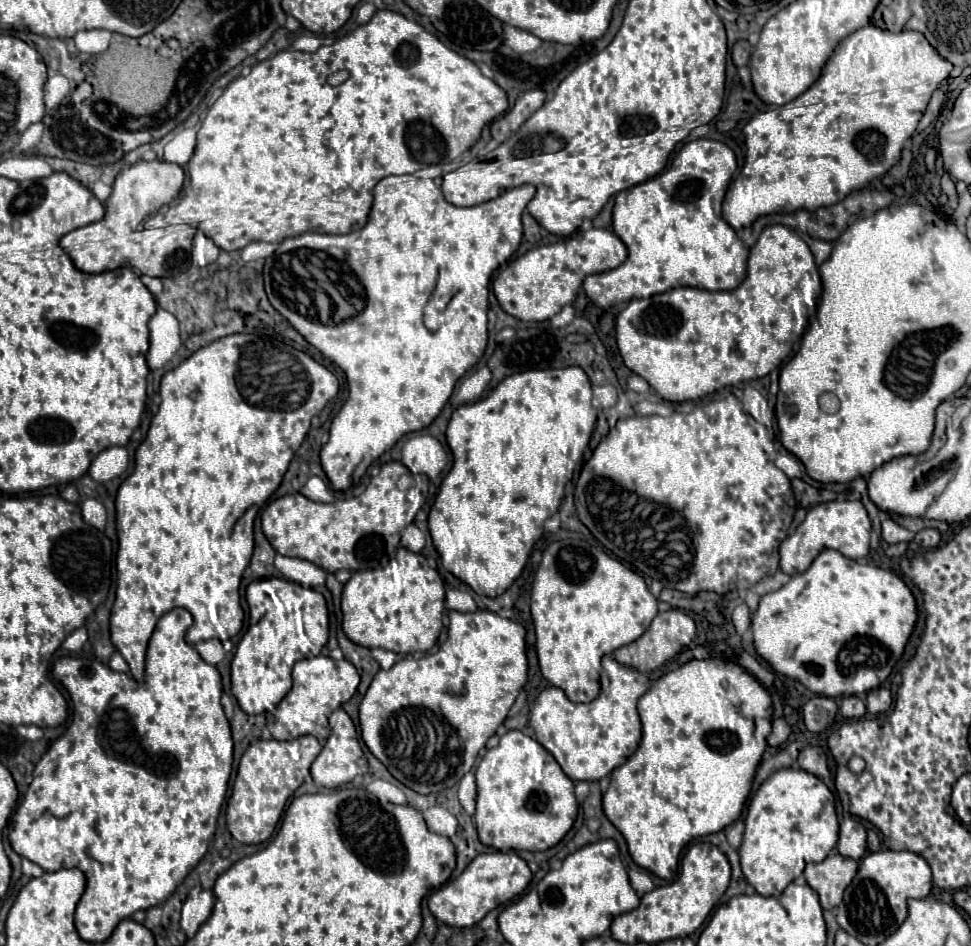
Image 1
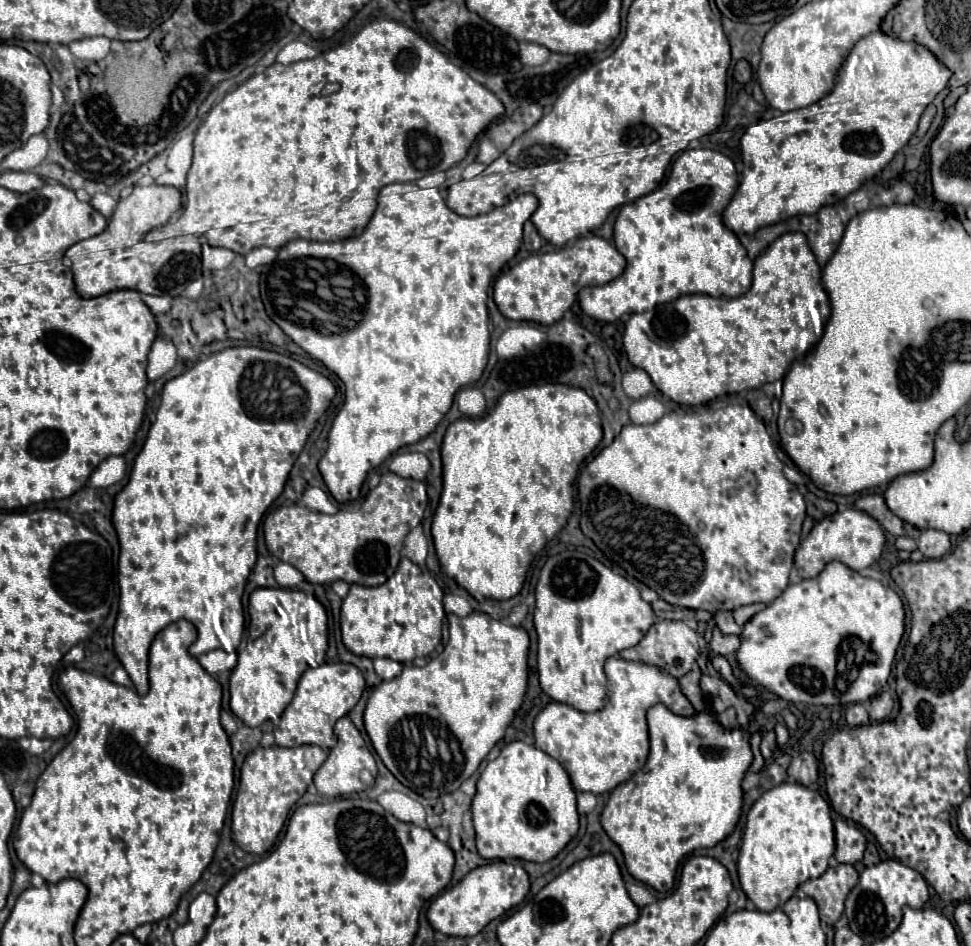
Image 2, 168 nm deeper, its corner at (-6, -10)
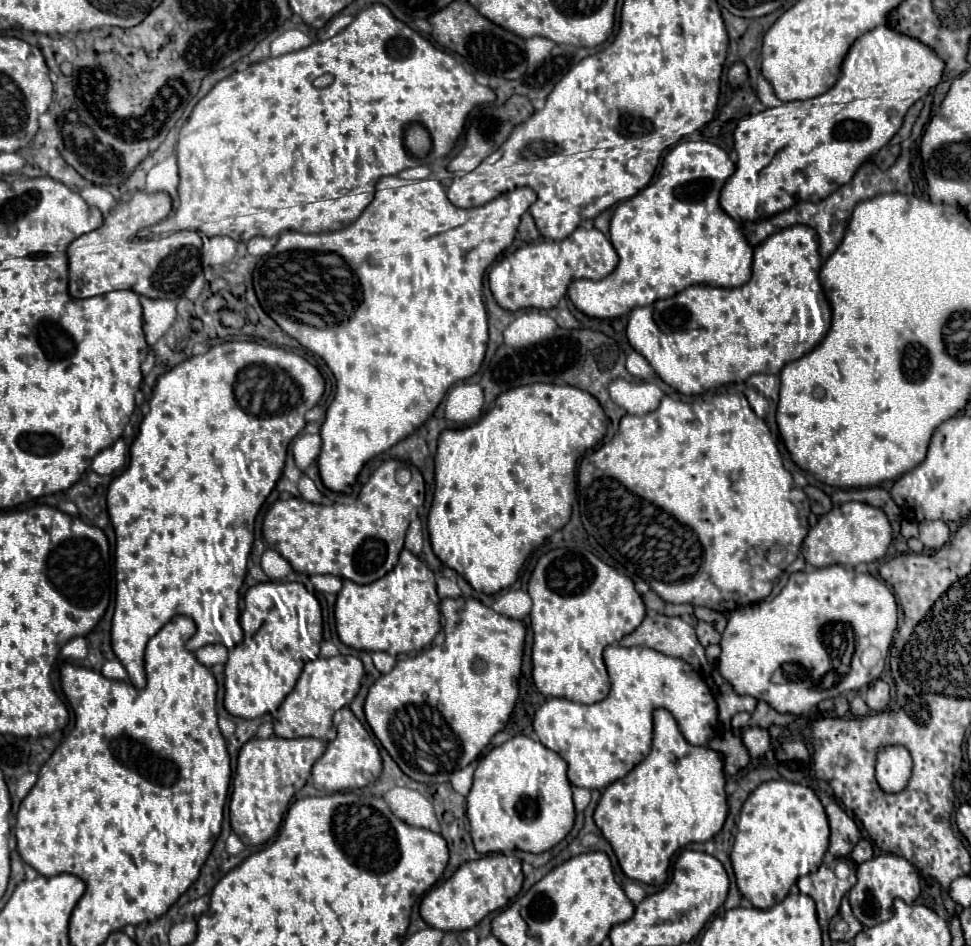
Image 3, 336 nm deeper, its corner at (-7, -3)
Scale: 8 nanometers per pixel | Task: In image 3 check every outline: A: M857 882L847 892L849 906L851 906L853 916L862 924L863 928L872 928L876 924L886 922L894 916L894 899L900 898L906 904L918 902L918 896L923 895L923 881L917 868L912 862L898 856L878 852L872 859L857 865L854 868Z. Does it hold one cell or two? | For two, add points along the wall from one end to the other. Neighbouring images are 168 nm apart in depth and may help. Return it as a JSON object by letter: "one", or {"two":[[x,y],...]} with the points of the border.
{"A":"one"}

